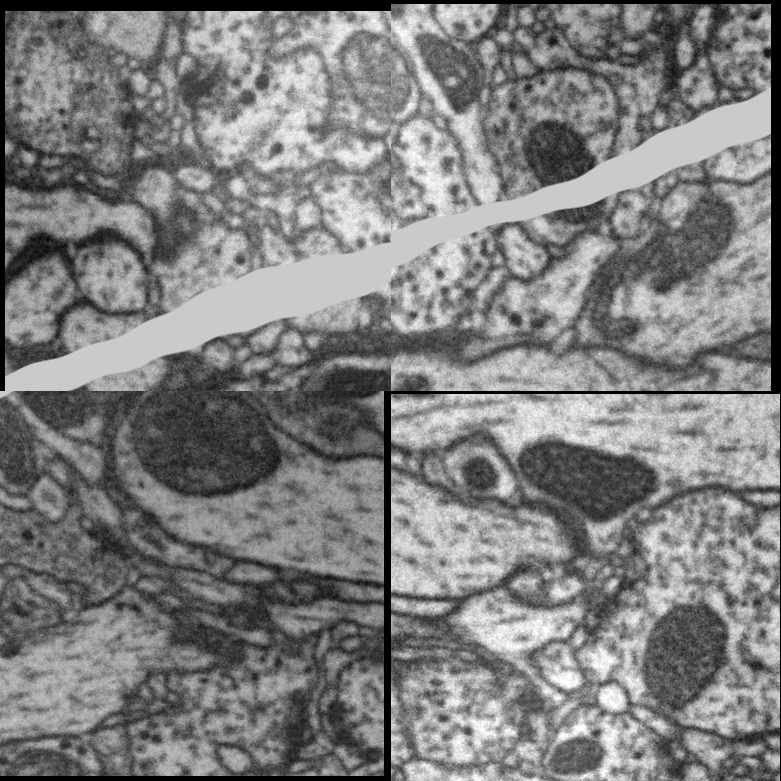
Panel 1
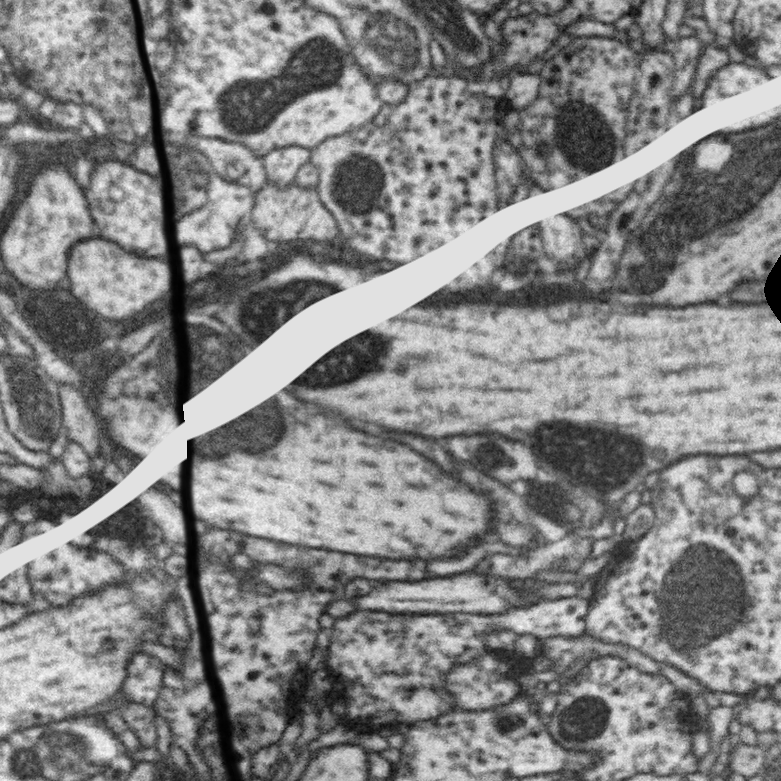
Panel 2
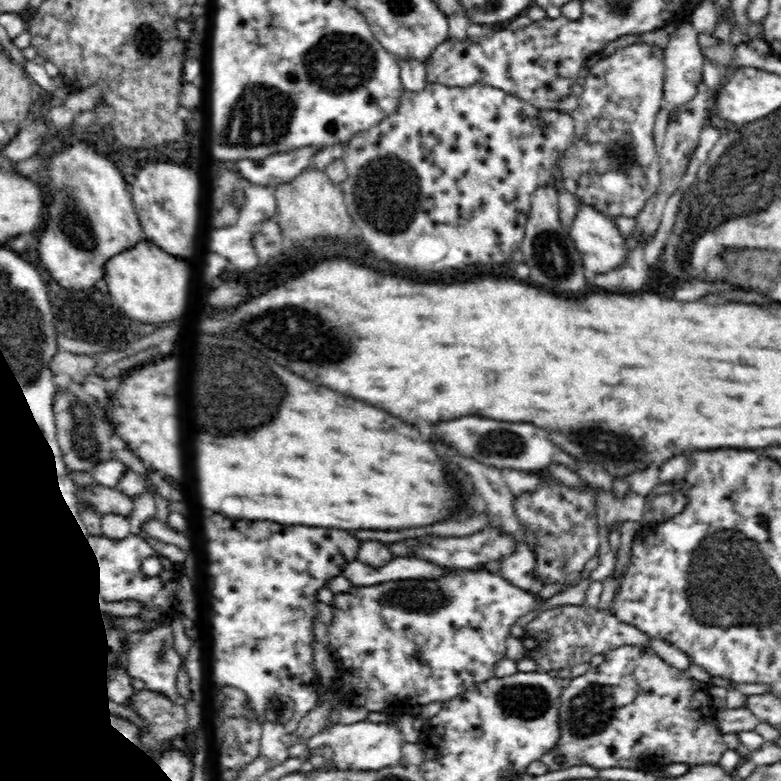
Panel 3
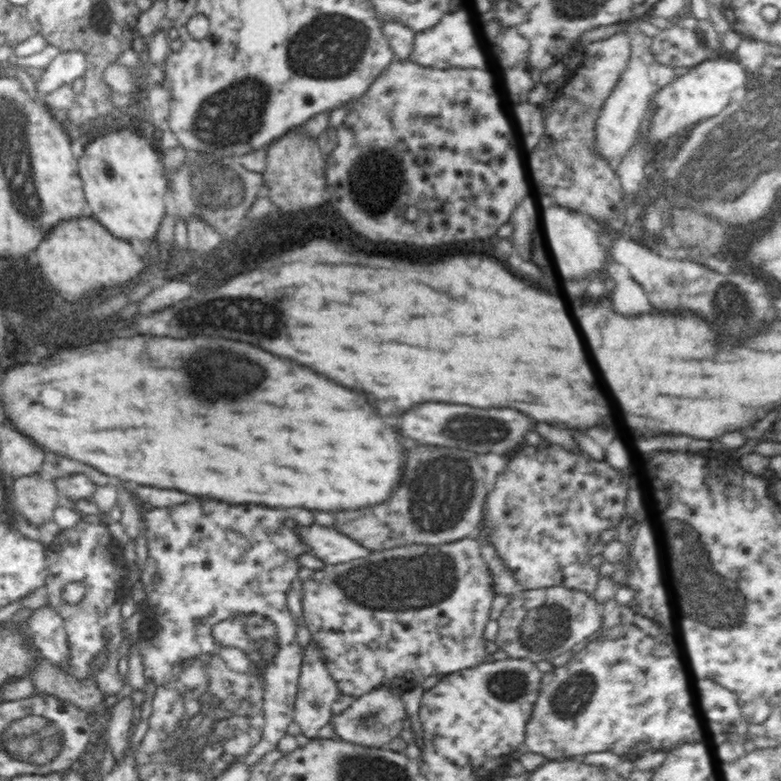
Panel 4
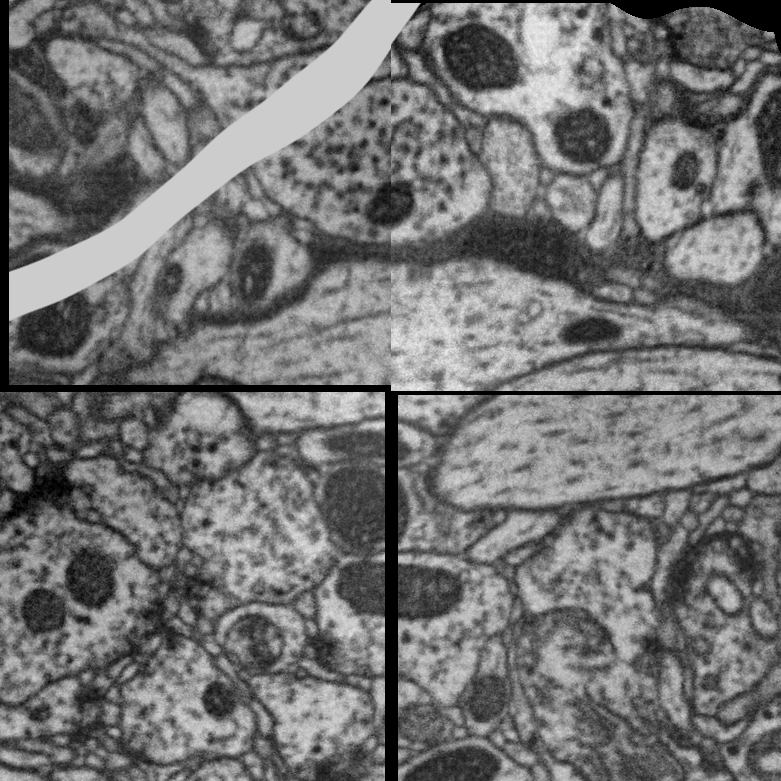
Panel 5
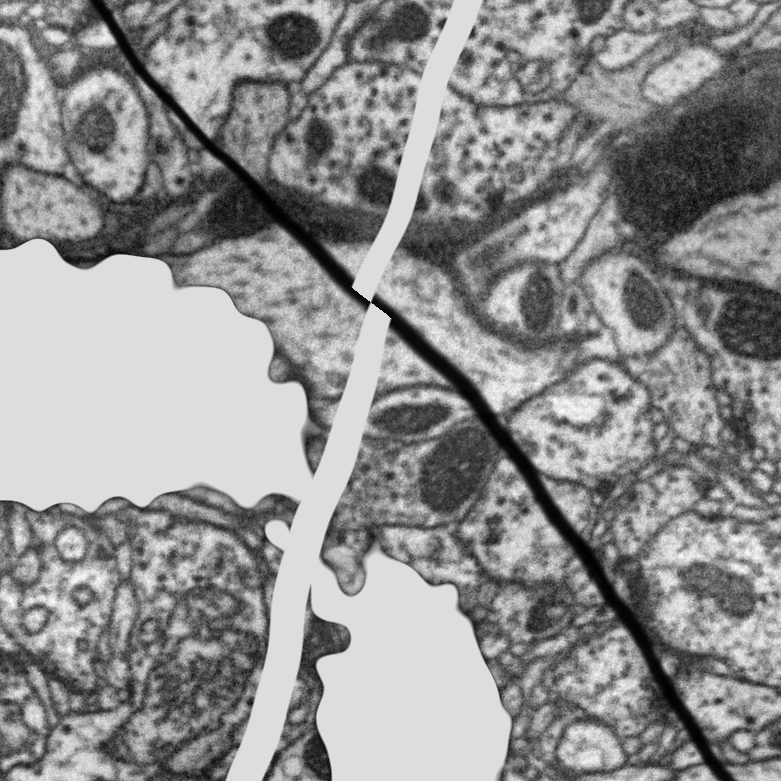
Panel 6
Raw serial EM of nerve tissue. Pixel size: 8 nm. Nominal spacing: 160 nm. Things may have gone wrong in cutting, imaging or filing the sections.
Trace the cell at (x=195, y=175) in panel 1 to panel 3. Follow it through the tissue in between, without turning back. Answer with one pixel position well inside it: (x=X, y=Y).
(x=282, y=168)

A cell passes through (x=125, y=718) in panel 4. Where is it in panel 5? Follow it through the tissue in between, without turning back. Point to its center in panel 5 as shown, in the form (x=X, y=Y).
(x=670, y=686)

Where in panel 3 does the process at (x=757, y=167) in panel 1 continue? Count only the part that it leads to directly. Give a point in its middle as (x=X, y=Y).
(x=751, y=94)

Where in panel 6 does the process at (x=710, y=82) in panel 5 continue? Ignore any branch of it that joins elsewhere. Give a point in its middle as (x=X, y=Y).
(x=103, y=34)

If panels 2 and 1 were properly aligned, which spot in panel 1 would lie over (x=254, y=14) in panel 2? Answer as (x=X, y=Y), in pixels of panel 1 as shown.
(x=249, y=42)

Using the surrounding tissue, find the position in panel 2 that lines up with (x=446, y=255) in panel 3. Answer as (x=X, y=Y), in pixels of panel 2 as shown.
(x=406, y=237)

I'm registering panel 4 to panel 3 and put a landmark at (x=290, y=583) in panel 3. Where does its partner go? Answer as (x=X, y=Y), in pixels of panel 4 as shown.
(x=285, y=576)

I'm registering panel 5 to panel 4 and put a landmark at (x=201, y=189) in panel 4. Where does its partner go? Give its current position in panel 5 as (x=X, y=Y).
(x=596, y=208)

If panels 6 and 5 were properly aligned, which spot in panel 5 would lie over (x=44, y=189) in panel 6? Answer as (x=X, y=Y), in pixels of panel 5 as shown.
(x=735, y=212)

